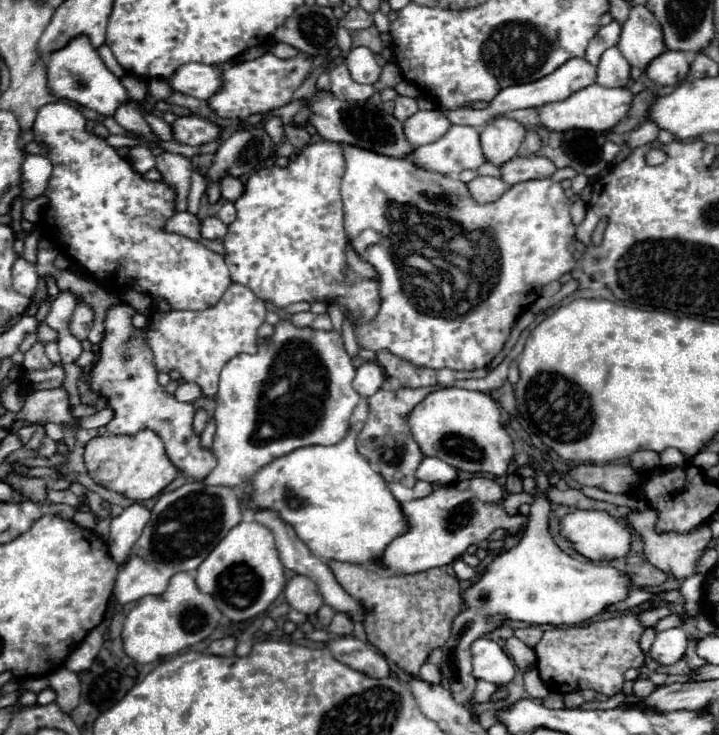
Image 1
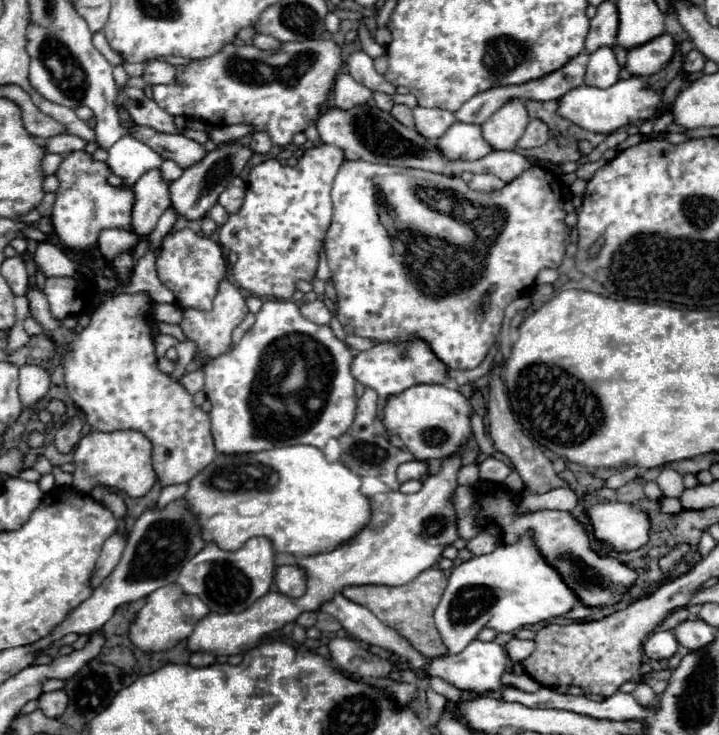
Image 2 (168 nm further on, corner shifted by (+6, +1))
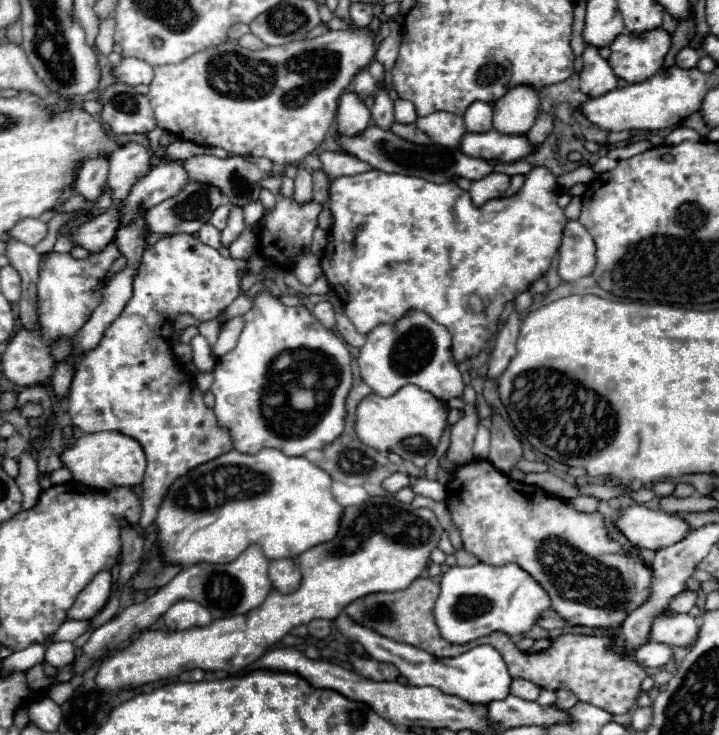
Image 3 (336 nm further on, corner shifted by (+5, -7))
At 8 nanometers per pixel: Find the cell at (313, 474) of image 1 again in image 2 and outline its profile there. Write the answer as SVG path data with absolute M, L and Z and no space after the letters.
M282 446L266 452L252 454L218 454L198 476L188 482L188 490L182 496L202 528L202 540L214 542L222 550L238 550L246 540L254 536L266 536L276 552L288 552L296 558L328 552L350 540L370 520L370 500L358 492L360 476L346 468L342 462L330 464L324 454L314 446Z

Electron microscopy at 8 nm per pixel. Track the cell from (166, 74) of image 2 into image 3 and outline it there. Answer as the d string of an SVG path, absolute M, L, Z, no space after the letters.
M123 58L121 64L113 70L115 76L129 84L129 86L137 86L137 84L151 84L155 72L151 68L151 64L137 60L137 58Z

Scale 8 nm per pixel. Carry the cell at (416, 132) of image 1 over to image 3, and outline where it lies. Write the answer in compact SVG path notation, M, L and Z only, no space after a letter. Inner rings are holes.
M433 112L429 116L417 118L417 128L423 130L435 144L443 144L445 148L457 148L461 136L467 132L463 118L449 114L449 112ZM453 124L455 124L455 132L453 132ZM455 136L455 140L453 140Z

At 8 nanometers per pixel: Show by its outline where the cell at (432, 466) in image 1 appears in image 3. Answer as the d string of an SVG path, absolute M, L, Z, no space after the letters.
M395 472L395 474L391 474L385 482L383 482L383 488L387 490L387 492L391 492L391 494L395 494L395 492L399 492L401 488L405 488L405 486L409 486L409 474L405 474L405 472Z

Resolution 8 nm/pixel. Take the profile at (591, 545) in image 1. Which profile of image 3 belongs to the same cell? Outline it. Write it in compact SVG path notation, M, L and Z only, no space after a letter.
M643 504L619 510L615 526L639 550L661 550L679 542L689 532L689 526L677 516L663 510L649 510Z

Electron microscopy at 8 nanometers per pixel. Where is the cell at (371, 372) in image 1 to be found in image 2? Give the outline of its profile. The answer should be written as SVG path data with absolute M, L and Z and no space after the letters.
M416 336L404 342L378 342L370 350L358 352L352 360L352 376L360 384L374 388L382 400L416 384L450 384L446 364L438 360L426 340Z

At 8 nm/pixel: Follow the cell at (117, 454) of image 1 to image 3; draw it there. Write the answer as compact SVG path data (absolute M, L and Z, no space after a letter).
M97 432L81 436L71 448L61 454L63 466L71 470L73 480L93 490L113 490L119 486L135 488L143 482L147 458L141 444L121 432Z

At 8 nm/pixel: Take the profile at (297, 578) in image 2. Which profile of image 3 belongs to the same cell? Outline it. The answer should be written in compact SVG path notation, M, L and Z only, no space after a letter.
M271 560L269 578L273 586L283 594L295 592L301 584L301 574L297 570L295 560Z

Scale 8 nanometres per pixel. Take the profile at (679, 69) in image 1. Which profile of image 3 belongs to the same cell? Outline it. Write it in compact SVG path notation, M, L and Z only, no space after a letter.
M663 28L643 36L621 34L611 44L609 64L613 72L627 82L643 82L651 78L663 64L671 46L671 36Z

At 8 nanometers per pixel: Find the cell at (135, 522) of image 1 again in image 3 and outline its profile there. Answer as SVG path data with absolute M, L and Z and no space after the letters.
M101 570L77 596L67 618L71 620L89 620L93 618L111 596L111 570Z

